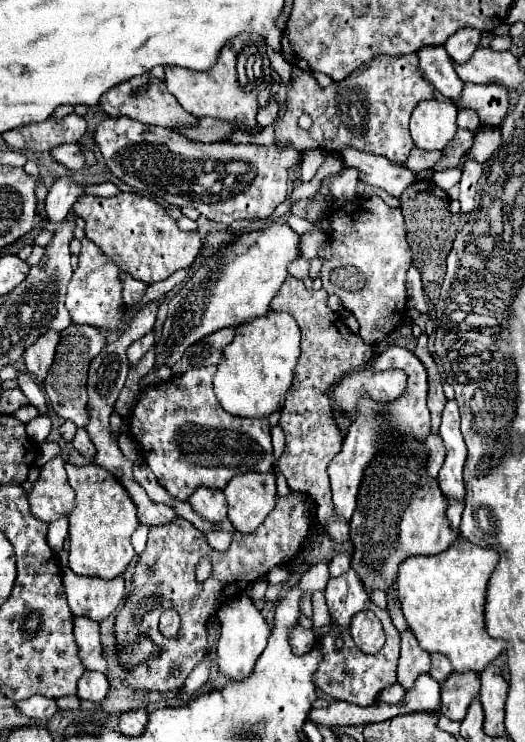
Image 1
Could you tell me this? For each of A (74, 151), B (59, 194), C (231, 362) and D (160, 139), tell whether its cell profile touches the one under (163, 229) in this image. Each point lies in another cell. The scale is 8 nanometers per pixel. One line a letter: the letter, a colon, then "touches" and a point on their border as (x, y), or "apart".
A: apart
B: touches (91, 195)
C: apart
D: touches (152, 197)

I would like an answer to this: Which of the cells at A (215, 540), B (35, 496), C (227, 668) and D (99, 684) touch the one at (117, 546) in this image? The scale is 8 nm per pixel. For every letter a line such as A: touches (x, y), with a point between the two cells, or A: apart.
A: apart
B: touches (71, 487)
C: apart
D: apart

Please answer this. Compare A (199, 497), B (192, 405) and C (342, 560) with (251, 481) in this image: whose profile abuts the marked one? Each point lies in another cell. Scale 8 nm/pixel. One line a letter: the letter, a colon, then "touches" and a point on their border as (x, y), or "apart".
A: touches (226, 502)
B: touches (248, 472)
C: apart

